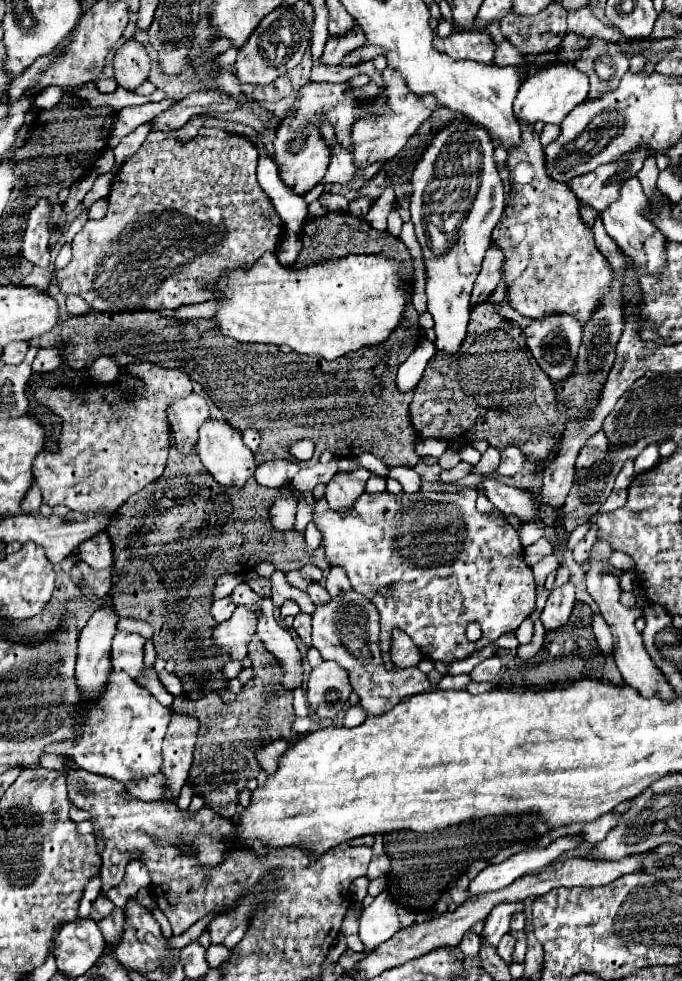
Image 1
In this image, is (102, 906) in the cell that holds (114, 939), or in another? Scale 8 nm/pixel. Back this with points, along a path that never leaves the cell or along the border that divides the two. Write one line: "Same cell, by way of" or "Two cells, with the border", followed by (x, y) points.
Two cells, with the border (98, 922), (100, 920), (106, 919), (106, 916), (112, 914), (112, 912), (117, 907)

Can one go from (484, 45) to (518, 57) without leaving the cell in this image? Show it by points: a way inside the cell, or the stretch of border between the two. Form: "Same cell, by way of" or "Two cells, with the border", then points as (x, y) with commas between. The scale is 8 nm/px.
Two cells, with the border (486, 30), (487, 33), (490, 34), (490, 36), (492, 37), (492, 40), (495, 40), (496, 43), (495, 60), (493, 61), (493, 63)

